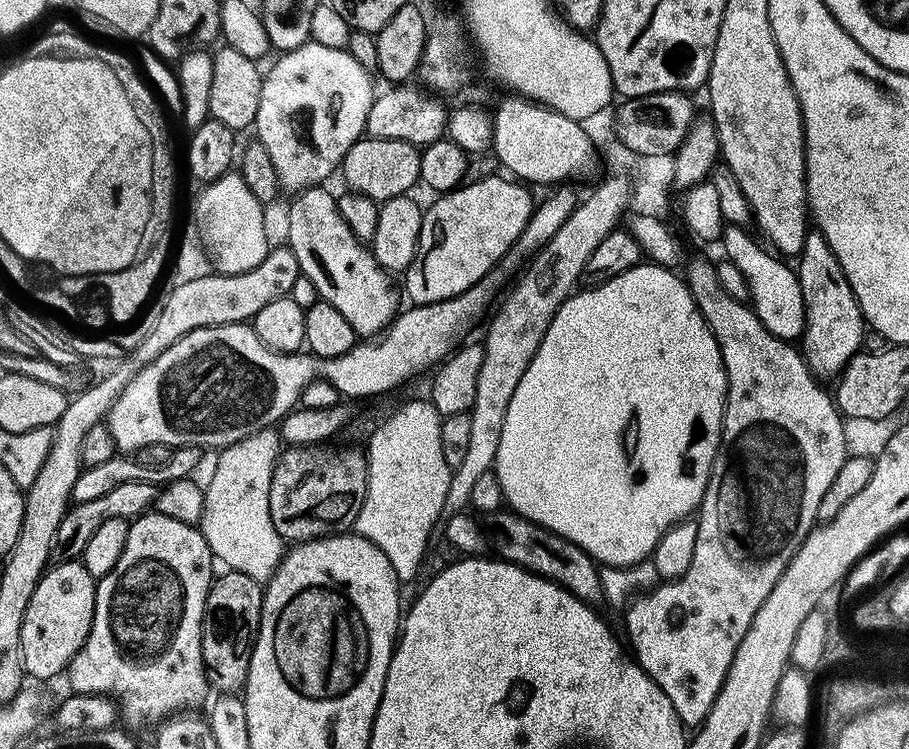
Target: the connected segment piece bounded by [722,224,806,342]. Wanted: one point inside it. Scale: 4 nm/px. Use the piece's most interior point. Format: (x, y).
(775, 297)

